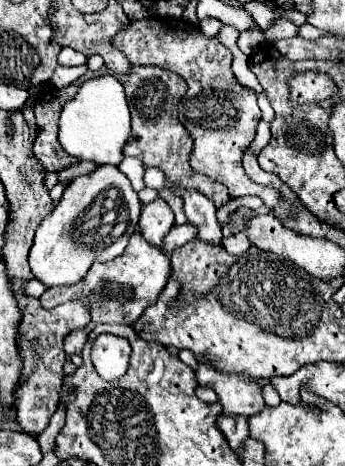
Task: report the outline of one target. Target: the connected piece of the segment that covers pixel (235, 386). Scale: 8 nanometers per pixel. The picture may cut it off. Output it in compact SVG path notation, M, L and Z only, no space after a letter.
M199 363L195 373L199 385L211 387L219 395L227 415L255 415L265 407L261 387L249 375L227 375L205 363Z

